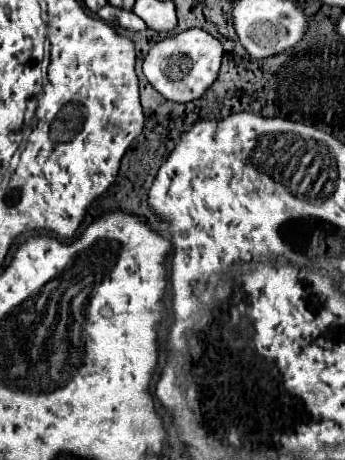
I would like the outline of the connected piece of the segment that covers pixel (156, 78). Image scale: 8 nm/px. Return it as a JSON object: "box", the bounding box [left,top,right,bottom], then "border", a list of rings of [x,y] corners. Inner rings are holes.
{"box":[142,29,222,103],"border":[[[188,29],[158,41],[146,55],[142,71],[148,83],[168,101],[188,103],[198,97],[216,81],[222,61],[222,45],[202,29]]]}

